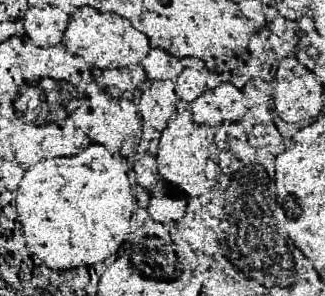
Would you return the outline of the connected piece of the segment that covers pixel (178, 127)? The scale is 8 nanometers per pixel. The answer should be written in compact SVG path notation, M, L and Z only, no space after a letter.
M182 112L170 120L162 134L158 152L158 176L166 186L170 186L172 190L180 192L186 198L206 196L206 192L212 192L216 188L220 168L217 148L210 145L215 144L210 128L212 127L194 124L190 112Z

